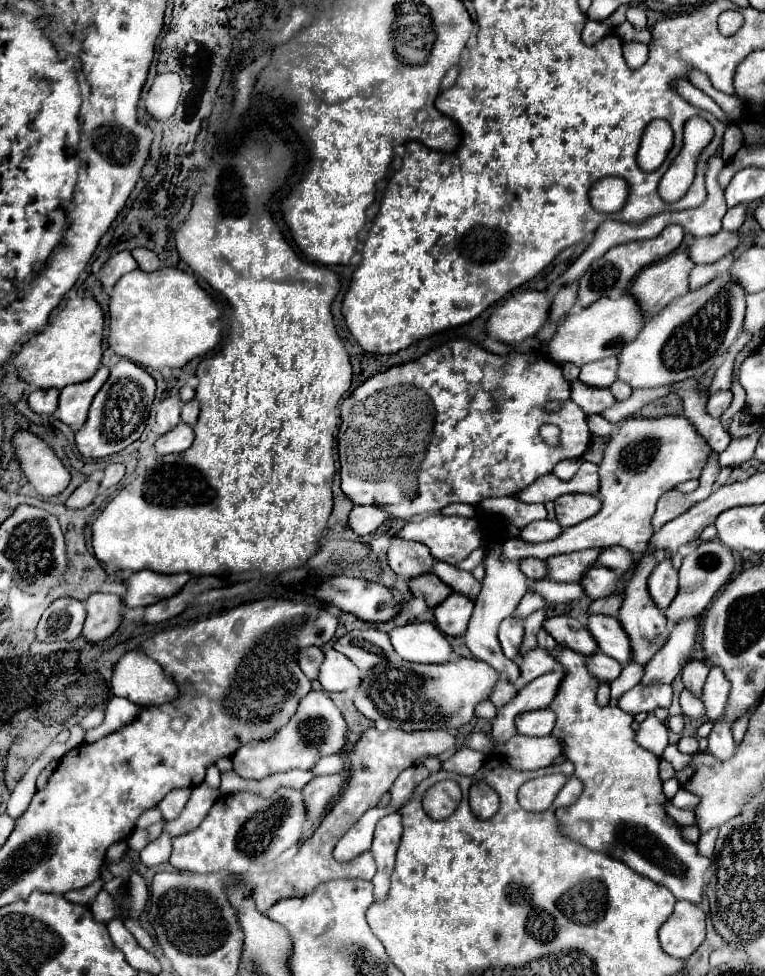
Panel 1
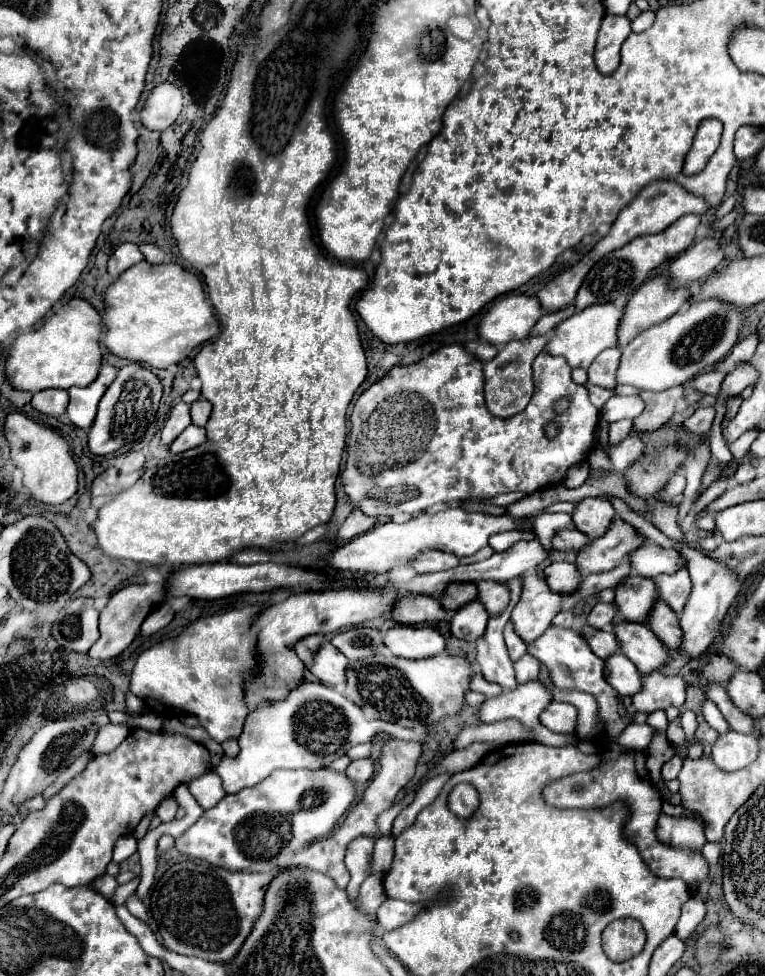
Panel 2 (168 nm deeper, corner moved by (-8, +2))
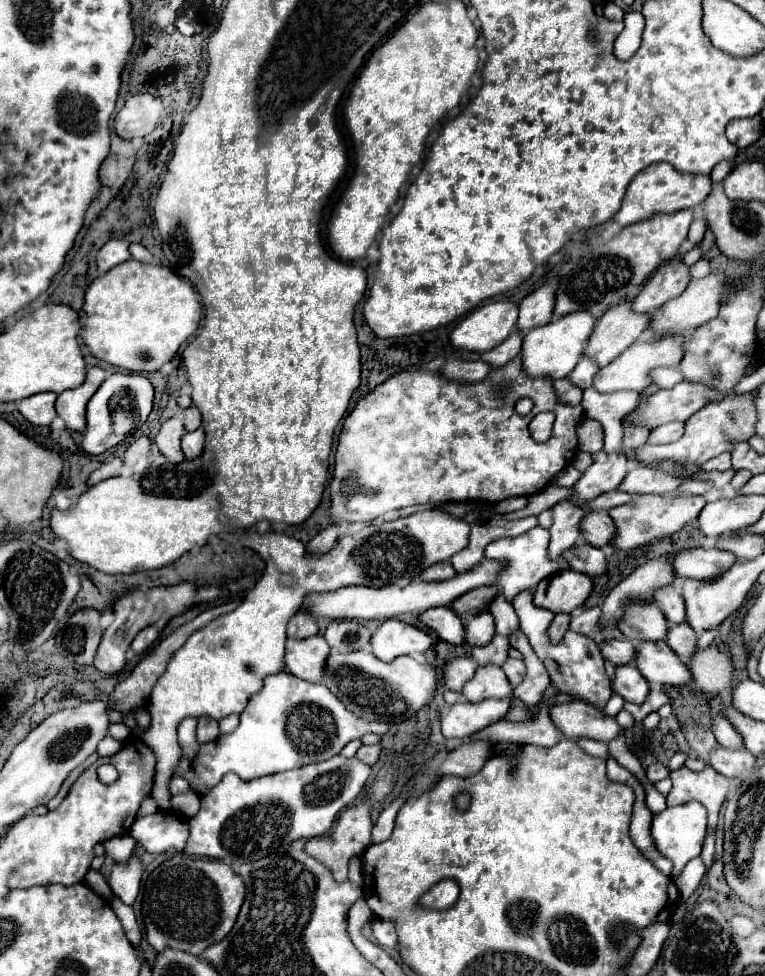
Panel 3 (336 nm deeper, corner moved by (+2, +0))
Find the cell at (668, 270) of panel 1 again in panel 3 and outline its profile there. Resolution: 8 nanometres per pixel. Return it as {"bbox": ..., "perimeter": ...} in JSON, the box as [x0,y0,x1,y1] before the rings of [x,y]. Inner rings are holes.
{"bbox":[583,301,651,367],"perimeter":[[[629,301],[611,307],[597,321],[597,329],[593,331],[583,355],[595,359],[599,367],[609,365],[639,339],[639,335],[649,327],[649,317],[651,313],[633,313]]]}

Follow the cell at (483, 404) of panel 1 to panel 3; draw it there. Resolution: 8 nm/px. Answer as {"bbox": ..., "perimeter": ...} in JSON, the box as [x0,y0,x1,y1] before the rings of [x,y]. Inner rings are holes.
{"bbox":[331,355,581,523],"perimeter":[[[517,355],[507,365],[495,369],[489,381],[473,385],[463,381],[449,381],[439,371],[425,369],[421,365],[403,369],[377,385],[371,393],[363,395],[343,423],[335,451],[335,471],[331,479],[331,511],[335,523],[373,521],[389,511],[419,503],[477,501],[493,505],[507,497],[533,495],[545,489],[555,479],[555,475],[561,473],[561,469],[565,469],[575,459],[575,431],[581,415],[581,405],[559,403],[551,377],[525,375],[521,355]],[[495,383],[511,385],[505,397],[493,395],[491,387]],[[521,397],[529,397],[535,403],[529,415],[519,415],[515,411],[515,401]],[[541,411],[555,413],[551,439],[547,443],[535,443],[527,429],[529,421]]]}

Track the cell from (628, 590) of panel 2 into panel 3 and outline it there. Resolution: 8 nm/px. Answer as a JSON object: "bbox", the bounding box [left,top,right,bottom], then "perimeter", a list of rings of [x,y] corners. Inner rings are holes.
{"bbox":[617,601,667,641],"perimeter":[[[633,601],[633,605],[625,605],[625,613],[617,629],[625,637],[637,641],[661,641],[667,633],[667,621],[653,601],[649,605],[637,605],[637,601]]]}

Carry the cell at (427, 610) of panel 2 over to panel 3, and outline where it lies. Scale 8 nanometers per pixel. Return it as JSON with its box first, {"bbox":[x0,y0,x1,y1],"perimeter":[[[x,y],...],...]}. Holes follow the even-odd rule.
{"bbox":[423,607,463,645],"perimeter":[[[435,607],[423,613],[423,623],[443,641],[463,645],[463,621],[449,607]]]}

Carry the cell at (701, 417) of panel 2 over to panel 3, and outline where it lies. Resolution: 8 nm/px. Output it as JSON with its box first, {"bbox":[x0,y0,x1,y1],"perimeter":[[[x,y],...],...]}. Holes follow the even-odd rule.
{"bbox":[647,421,685,445],"perimeter":[[[673,421],[673,423],[665,423],[657,429],[651,431],[649,435],[649,441],[647,443],[653,443],[653,445],[661,445],[661,443],[673,443],[677,439],[681,439],[685,431],[685,423],[683,421]]]}

